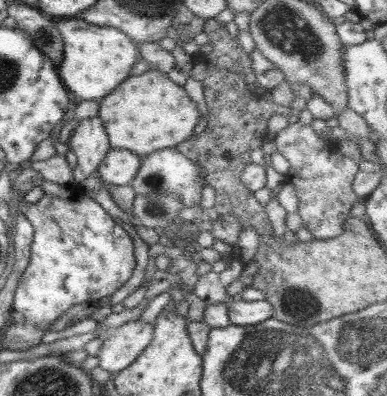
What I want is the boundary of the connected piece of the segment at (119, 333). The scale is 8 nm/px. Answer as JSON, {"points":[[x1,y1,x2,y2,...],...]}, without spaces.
{"points":[[139,319,138,321,128,321,119,328,110,329,103,332,102,347,96,356,99,360,99,366,102,370,112,372,113,376,119,373,122,369,130,366,138,355,140,355,152,341,152,324,146,324,146,321]]}

